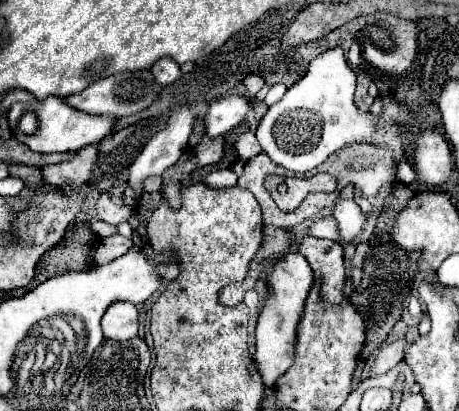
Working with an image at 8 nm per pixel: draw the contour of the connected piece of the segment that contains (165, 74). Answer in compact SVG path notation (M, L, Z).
M170 57L158 59L158 61L152 65L150 71L152 71L154 79L156 79L160 85L170 85L170 83L174 83L176 79L180 79L180 75L182 75L178 63L172 61Z

